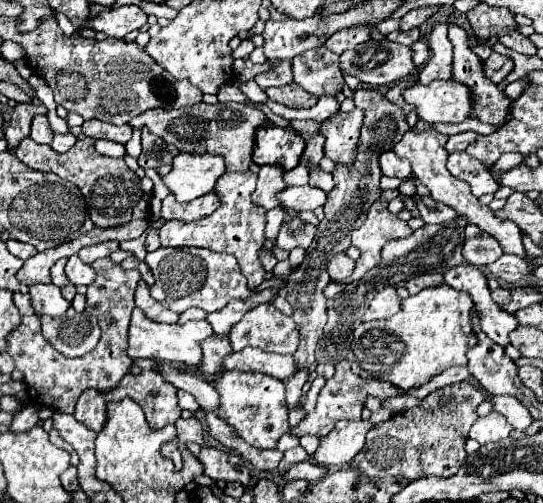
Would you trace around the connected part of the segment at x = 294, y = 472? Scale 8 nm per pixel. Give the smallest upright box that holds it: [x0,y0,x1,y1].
[284,462,326,484]

